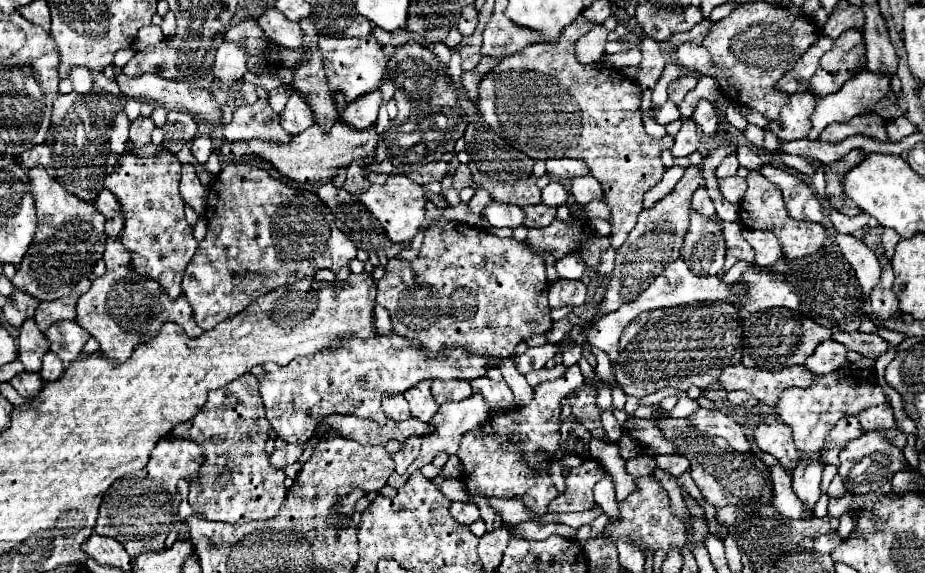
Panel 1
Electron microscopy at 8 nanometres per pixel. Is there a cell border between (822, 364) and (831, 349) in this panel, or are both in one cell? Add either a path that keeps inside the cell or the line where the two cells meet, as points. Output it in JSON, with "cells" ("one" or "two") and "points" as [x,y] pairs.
{"cells":"one","points":[[821,355]]}

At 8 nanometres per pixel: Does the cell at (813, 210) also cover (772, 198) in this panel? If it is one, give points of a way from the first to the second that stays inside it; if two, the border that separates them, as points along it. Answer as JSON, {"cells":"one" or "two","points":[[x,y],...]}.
{"cells":"two","points":[[759,170],[766,179],[769,179],[780,188],[784,203],[788,208],[788,213],[794,219],[820,223]]}

